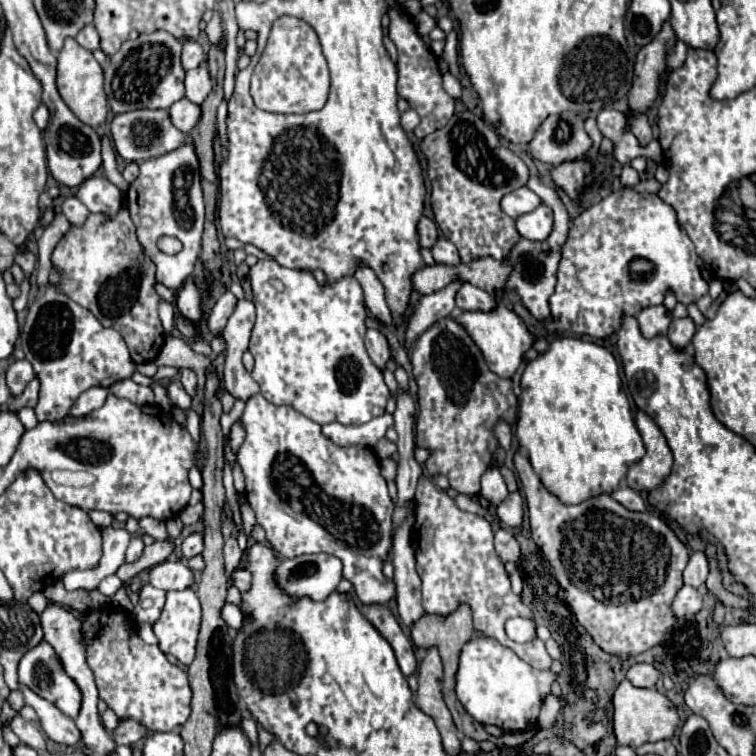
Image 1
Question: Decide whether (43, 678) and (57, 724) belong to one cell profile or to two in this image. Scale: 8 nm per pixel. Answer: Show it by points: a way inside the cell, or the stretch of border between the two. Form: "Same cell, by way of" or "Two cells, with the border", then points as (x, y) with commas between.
Two cells, with the border (19, 683), (24, 683), (34, 693), (54, 703), (64, 715), (75, 720)

